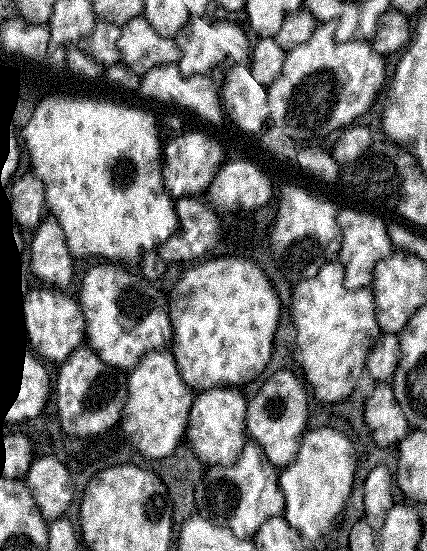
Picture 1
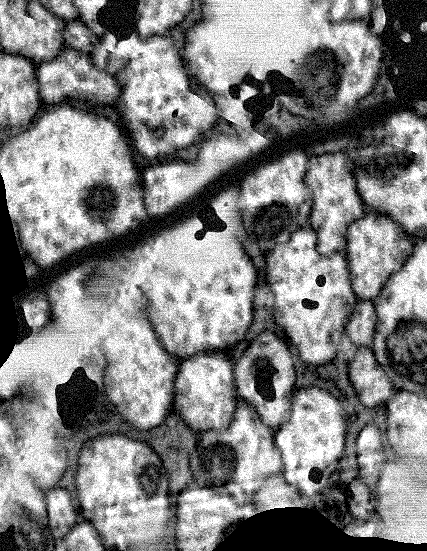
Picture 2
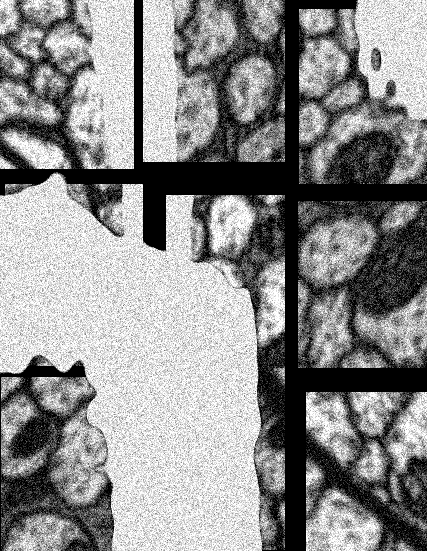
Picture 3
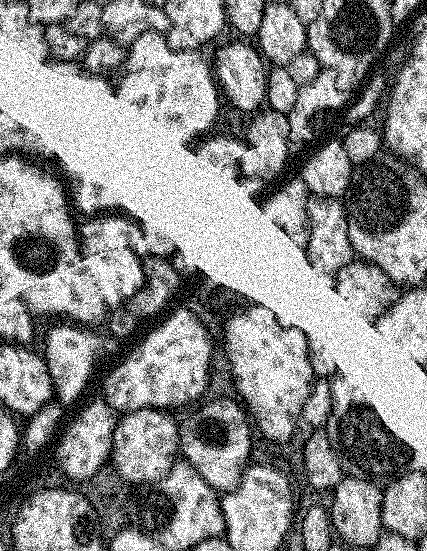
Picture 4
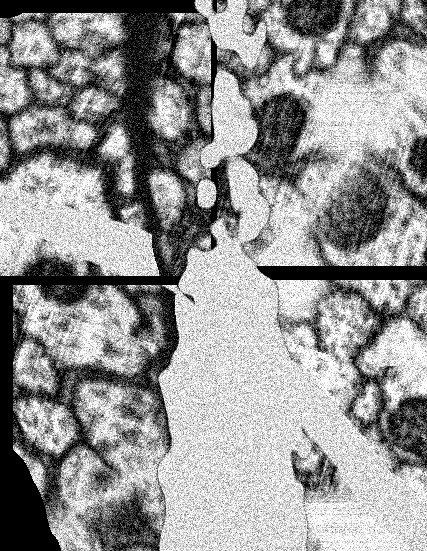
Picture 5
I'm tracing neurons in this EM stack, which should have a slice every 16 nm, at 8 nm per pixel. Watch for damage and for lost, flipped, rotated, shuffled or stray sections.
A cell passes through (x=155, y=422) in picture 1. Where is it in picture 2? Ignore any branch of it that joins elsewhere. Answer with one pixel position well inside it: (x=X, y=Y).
(x=141, y=387)

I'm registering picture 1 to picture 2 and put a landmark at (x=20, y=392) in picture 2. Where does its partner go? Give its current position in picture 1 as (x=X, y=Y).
(x=44, y=411)

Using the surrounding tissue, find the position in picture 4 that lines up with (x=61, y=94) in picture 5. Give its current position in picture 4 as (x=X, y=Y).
(x=77, y=48)

